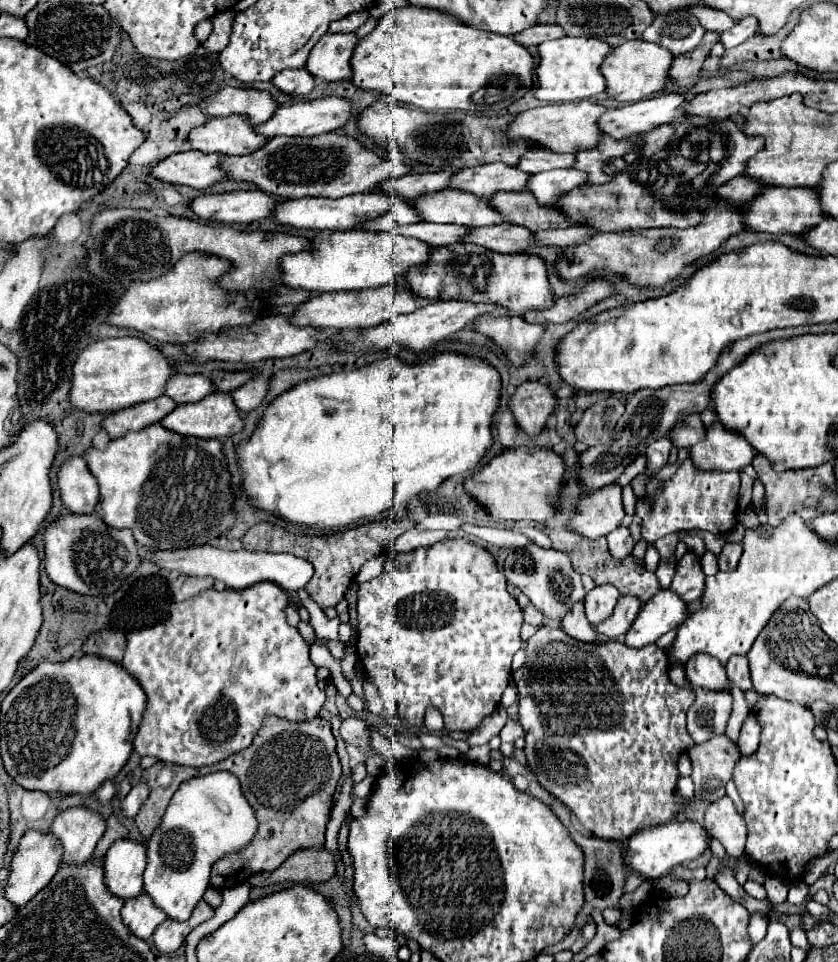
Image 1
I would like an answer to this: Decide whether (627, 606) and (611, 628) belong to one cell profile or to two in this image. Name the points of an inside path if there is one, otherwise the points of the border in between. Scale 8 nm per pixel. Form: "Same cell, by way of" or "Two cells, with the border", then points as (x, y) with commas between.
Same cell, by way of (621, 612)

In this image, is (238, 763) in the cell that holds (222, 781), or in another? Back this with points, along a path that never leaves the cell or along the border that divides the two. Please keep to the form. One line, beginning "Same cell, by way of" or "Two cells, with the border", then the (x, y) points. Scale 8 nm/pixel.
Two cells, with the border (171, 800), (179, 786), (191, 778), (213, 772), (231, 772), (231, 774), (234, 774), (239, 779), (243, 796), (253, 807), (258, 823)

